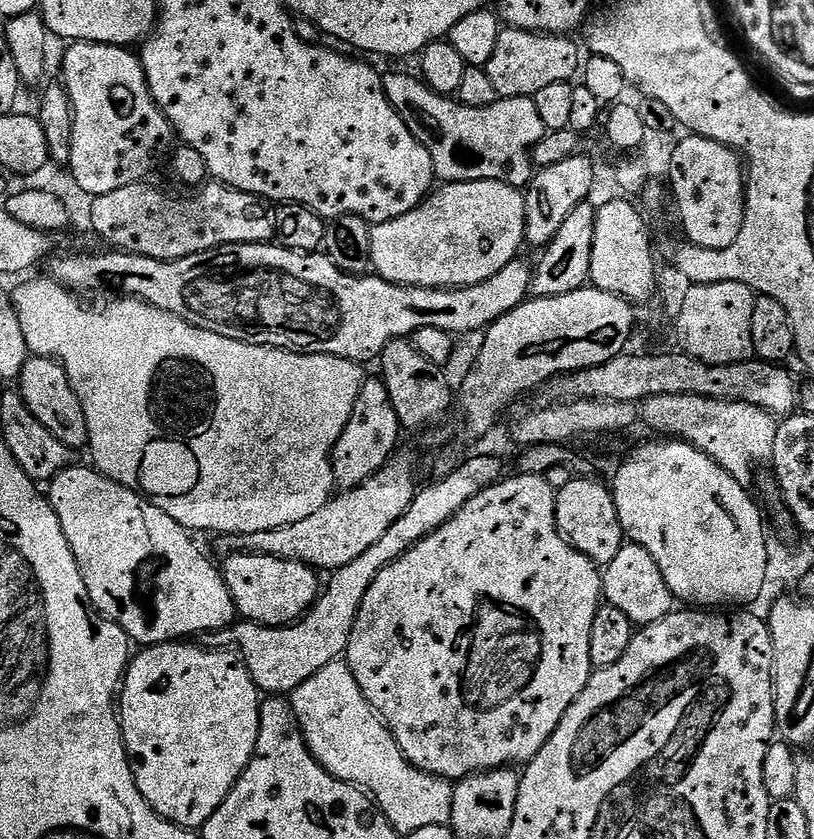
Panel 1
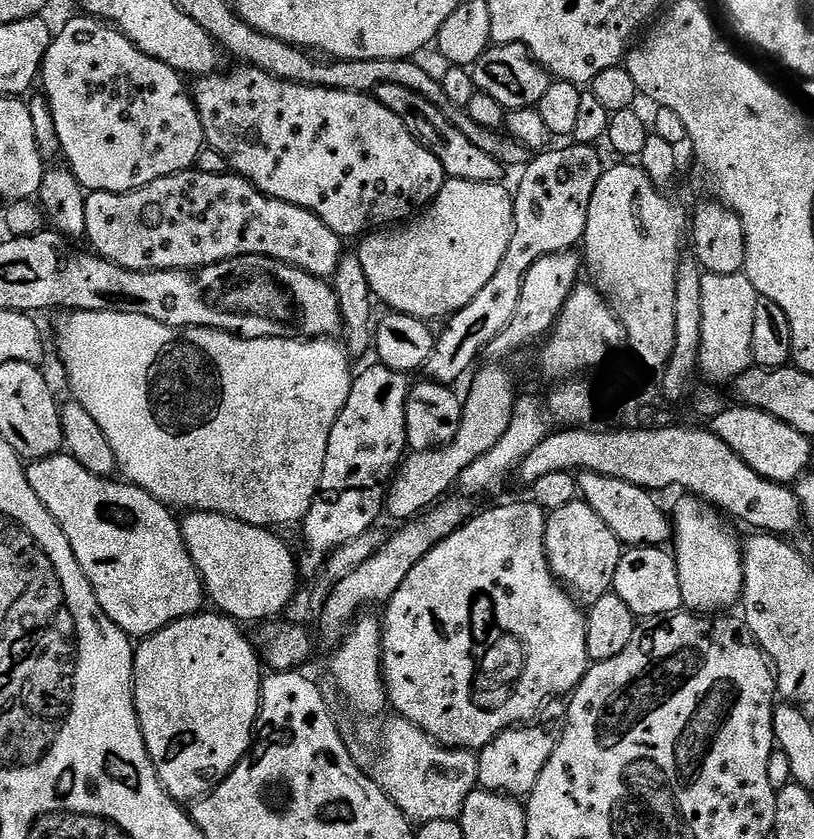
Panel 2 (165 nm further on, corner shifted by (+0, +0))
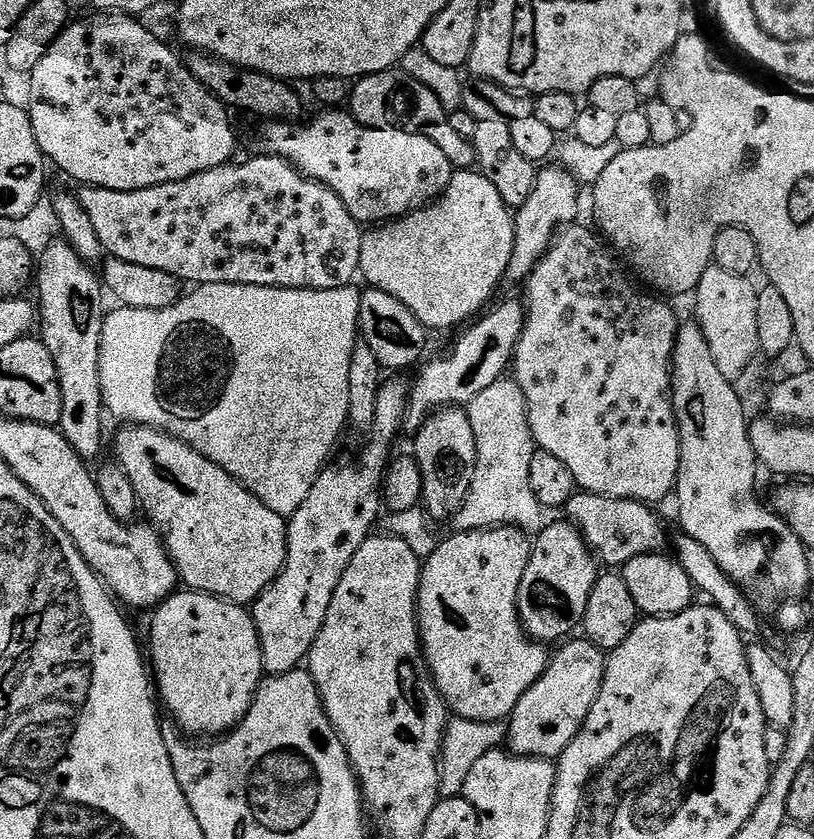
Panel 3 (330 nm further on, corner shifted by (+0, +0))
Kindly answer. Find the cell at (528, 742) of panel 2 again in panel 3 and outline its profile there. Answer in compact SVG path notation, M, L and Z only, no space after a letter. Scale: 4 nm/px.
M586 638L576 639L569 639L563 645L565 648L549 659L542 678L522 694L518 706L508 717L506 744L515 755L555 761L586 722L602 686L606 656Z

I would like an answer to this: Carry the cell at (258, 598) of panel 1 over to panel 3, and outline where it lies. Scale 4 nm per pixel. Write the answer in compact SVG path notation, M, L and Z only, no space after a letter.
M143 426L121 427L121 432L116 436L116 457L115 463L119 465L121 471L126 474L126 478L130 480L130 486L134 488L134 494L138 501L139 507L149 516L147 519L154 525L156 531L160 534L164 541L164 547L167 549L168 557L175 566L179 579L184 580L189 589L194 592L206 592L210 596L218 596L222 600L230 600L234 604L241 606L251 605L263 594L277 576L284 570L284 564L288 560L288 520L285 517L274 514L272 510L267 508L252 492L243 486L232 476L226 474L224 470L217 467L216 464L210 463L203 455L193 451L191 447L175 440L171 436L165 435L162 430L153 428L145 428Z

